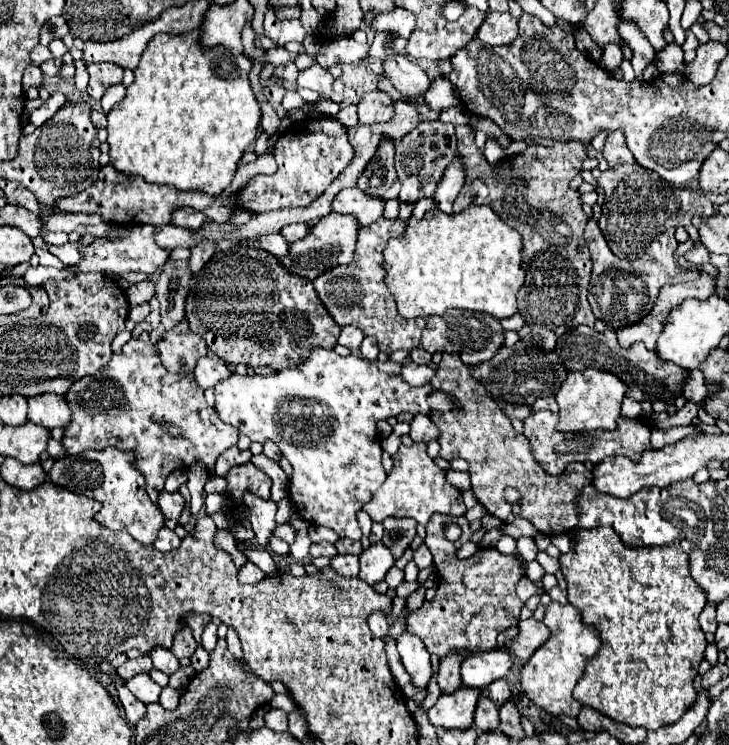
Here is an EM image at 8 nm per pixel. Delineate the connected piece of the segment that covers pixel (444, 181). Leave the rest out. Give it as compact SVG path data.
M455 154L455 158L447 166L447 170L437 186L437 192L435 192L437 208L441 212L445 212L445 214L453 212L451 206L453 206L453 200L457 198L463 182L465 182L465 164L463 164L463 158L459 154Z

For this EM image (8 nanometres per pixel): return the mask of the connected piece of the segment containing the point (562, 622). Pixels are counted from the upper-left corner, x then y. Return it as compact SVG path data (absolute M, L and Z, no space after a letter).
M547 604L543 622L551 630L551 636L533 652L531 660L527 660L527 664L521 668L521 688L525 696L545 712L553 716L567 714L575 718L579 714L581 704L571 696L571 692L585 670L585 664L593 658L593 654L597 654L601 642L595 630L591 630L591 626L581 624L579 612L571 604Z

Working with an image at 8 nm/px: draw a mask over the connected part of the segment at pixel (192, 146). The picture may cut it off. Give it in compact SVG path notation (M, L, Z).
M199 30L183 34L183 38L157 34L135 68L135 80L127 86L127 96L107 114L107 142L111 144L109 156L115 170L127 176L141 176L145 182L219 196L231 184L241 156L257 136L261 108L247 78L251 66L245 56L233 56L223 48L207 50L199 46Z

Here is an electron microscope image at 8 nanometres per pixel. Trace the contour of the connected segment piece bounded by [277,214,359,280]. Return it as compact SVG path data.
M329 214L323 216L305 238L293 242L289 246L289 254L283 258L277 258L277 262L289 270L295 276L303 276L307 280L315 280L319 274L323 274L323 270L329 270L331 266L341 266L347 264L353 258L355 252L355 242L357 242L357 222L355 218L347 218L347 216L337 216L337 214Z

